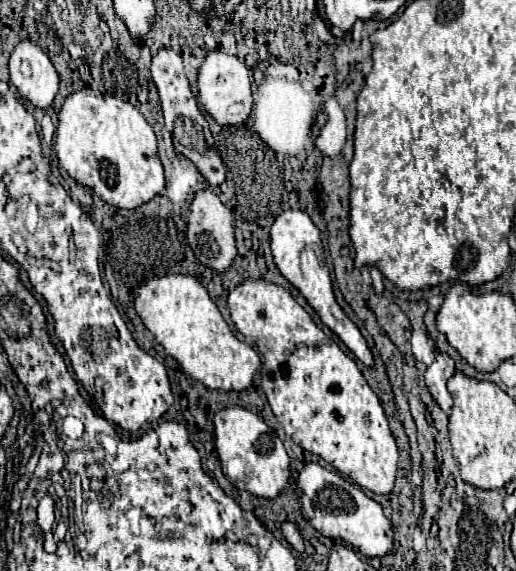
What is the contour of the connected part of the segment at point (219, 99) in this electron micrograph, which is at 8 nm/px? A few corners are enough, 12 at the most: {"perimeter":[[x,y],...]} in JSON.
{"perimeter":[[222,50],[198,72],[198,100],[220,126],[252,110],[250,70]]}

